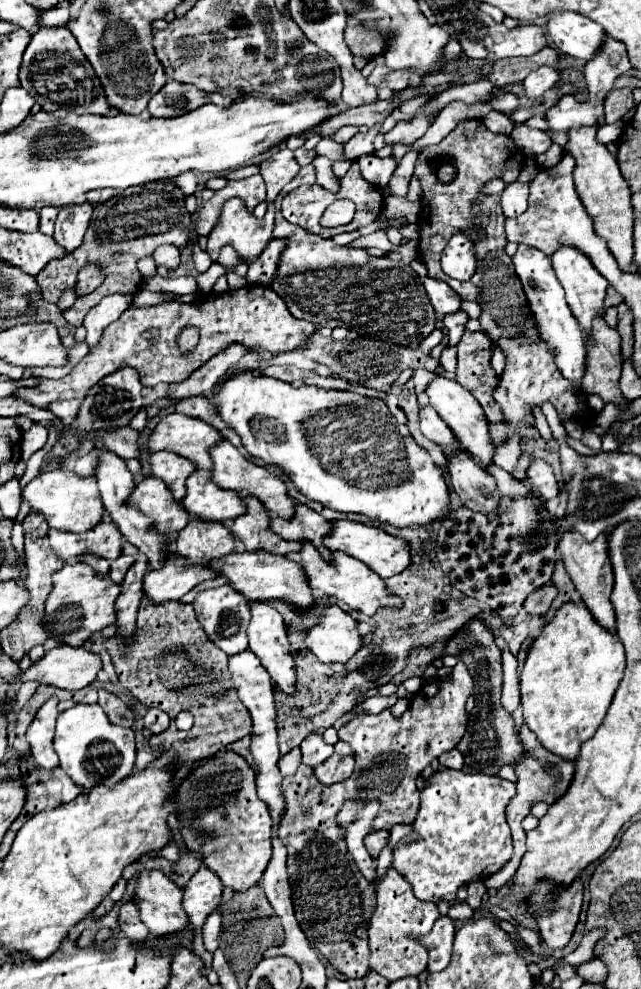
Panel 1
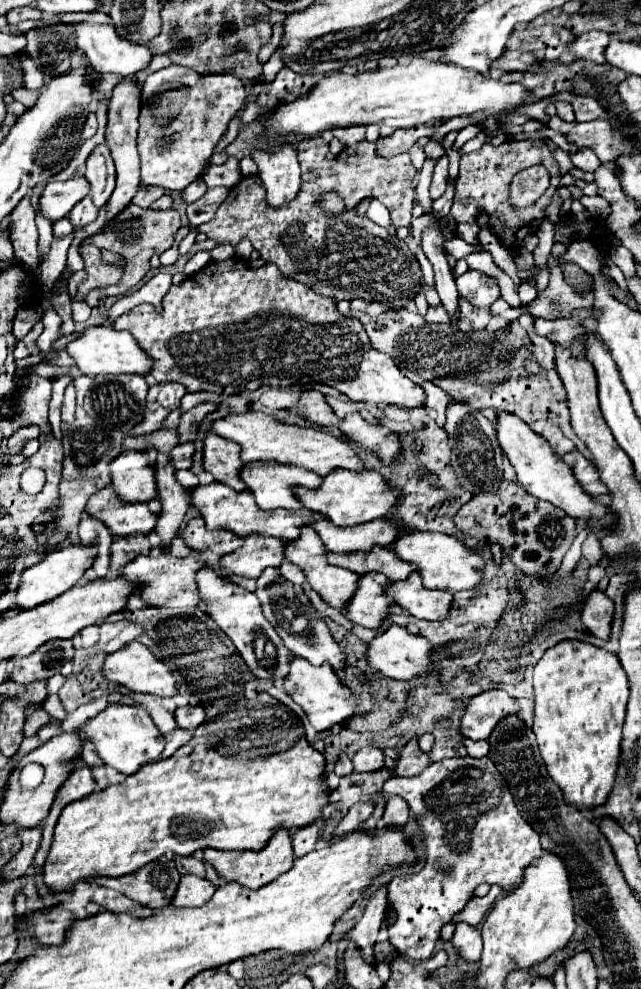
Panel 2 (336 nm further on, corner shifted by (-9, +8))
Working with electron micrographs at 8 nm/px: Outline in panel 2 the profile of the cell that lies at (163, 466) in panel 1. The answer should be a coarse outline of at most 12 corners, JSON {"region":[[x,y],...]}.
{"region":[[213,432],[205,438],[203,466],[233,490],[247,490],[241,446]]}

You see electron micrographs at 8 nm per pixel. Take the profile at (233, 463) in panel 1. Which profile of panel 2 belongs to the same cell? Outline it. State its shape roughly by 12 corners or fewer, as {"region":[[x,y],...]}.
{"region":[[335,470],[305,508],[337,526],[385,518],[401,492],[383,474]]}

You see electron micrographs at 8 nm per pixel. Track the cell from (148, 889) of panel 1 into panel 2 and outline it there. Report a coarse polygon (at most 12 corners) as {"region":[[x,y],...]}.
{"region":[[171,854],[119,878],[95,876],[151,910],[171,904],[181,876]]}

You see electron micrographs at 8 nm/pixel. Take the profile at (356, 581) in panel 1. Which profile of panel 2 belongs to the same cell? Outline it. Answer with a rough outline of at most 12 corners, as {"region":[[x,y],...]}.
{"region":[[419,572],[387,596],[419,620],[445,620],[453,592],[427,590]]}

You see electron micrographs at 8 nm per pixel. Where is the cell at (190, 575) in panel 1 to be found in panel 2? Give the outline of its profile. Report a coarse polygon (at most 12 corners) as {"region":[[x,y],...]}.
{"region":[[251,534],[221,558],[227,576],[259,578],[279,568],[285,540]]}

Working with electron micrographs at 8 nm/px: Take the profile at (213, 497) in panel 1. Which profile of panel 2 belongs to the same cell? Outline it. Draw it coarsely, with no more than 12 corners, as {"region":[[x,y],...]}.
{"region":[[249,462],[241,478],[263,510],[303,508],[295,488],[323,478],[293,464]]}

